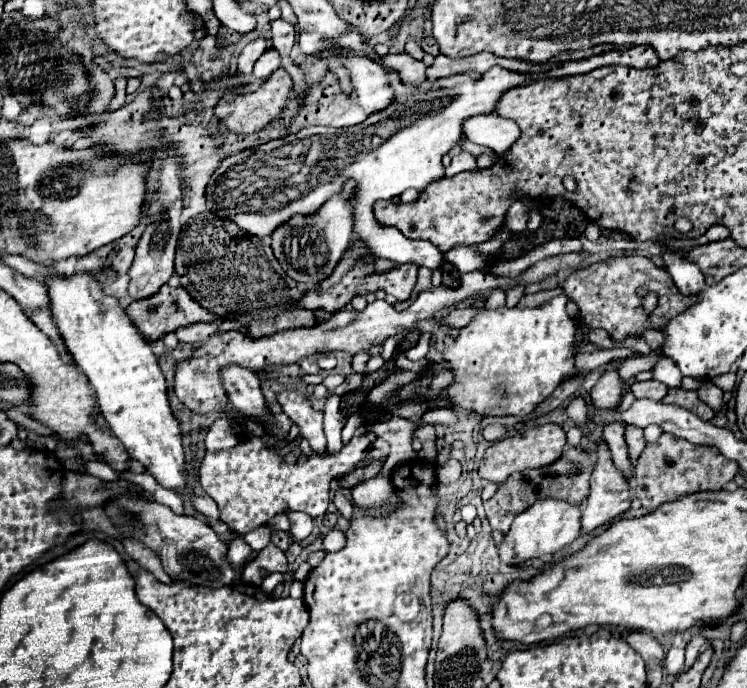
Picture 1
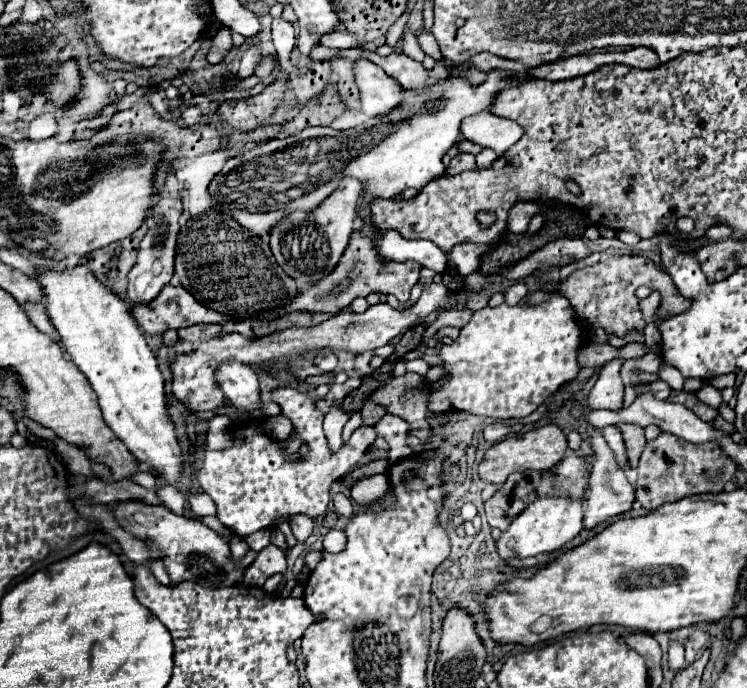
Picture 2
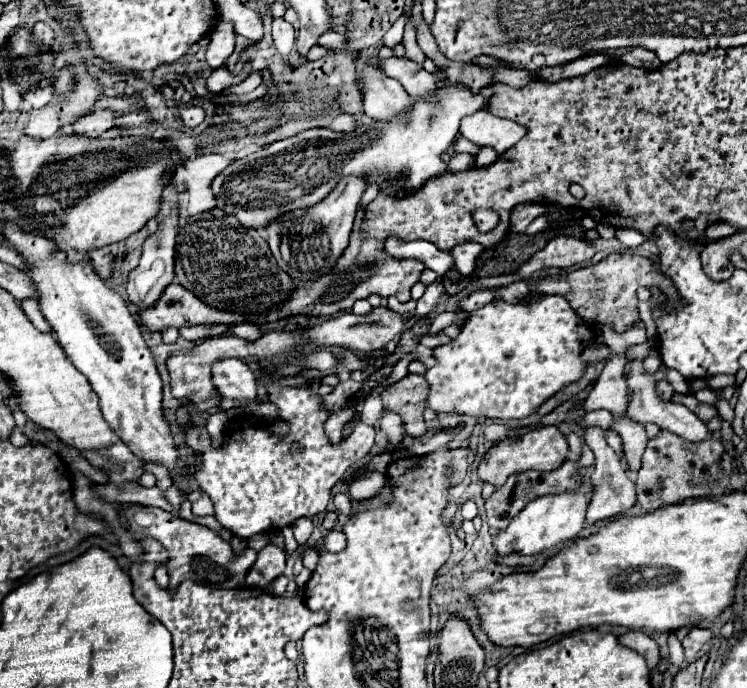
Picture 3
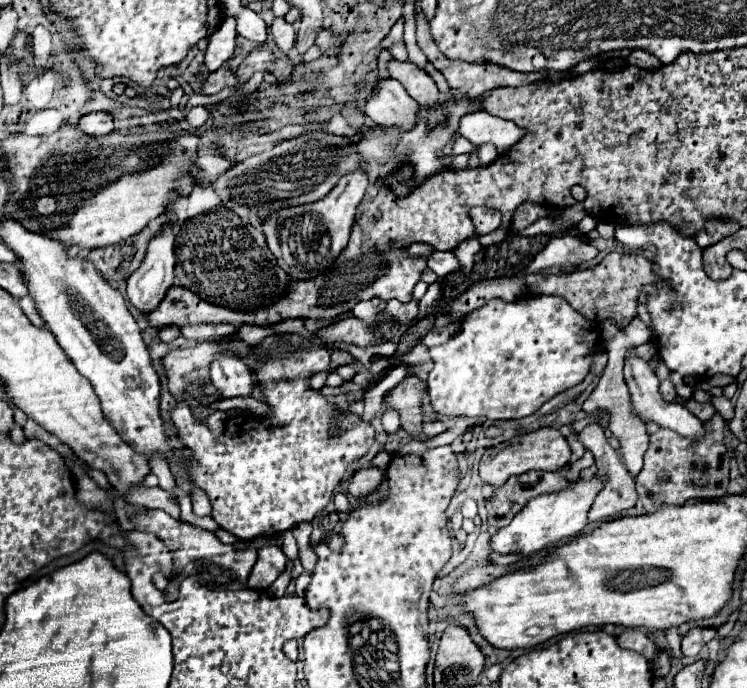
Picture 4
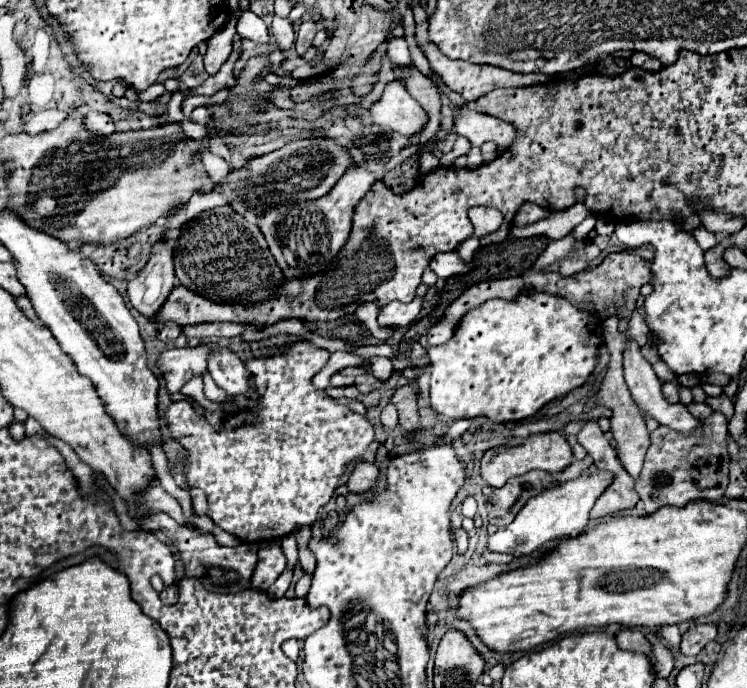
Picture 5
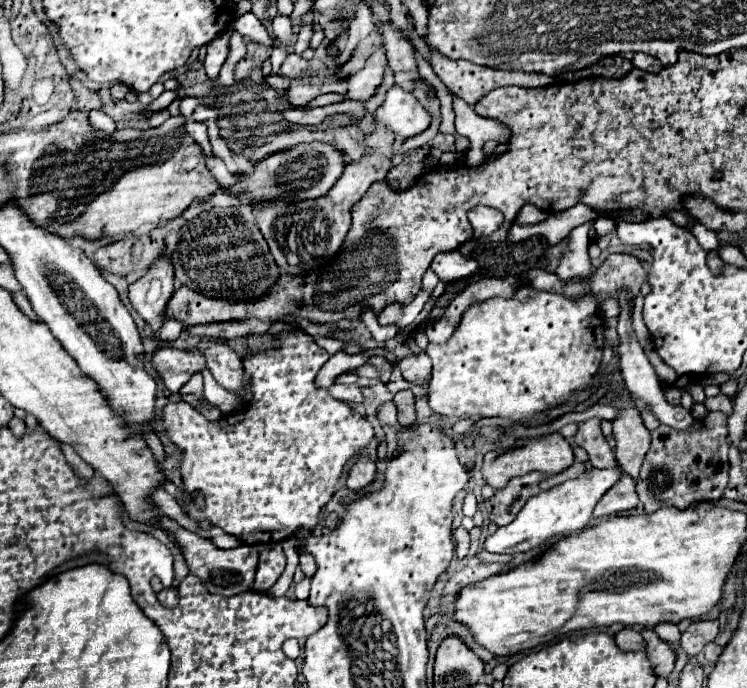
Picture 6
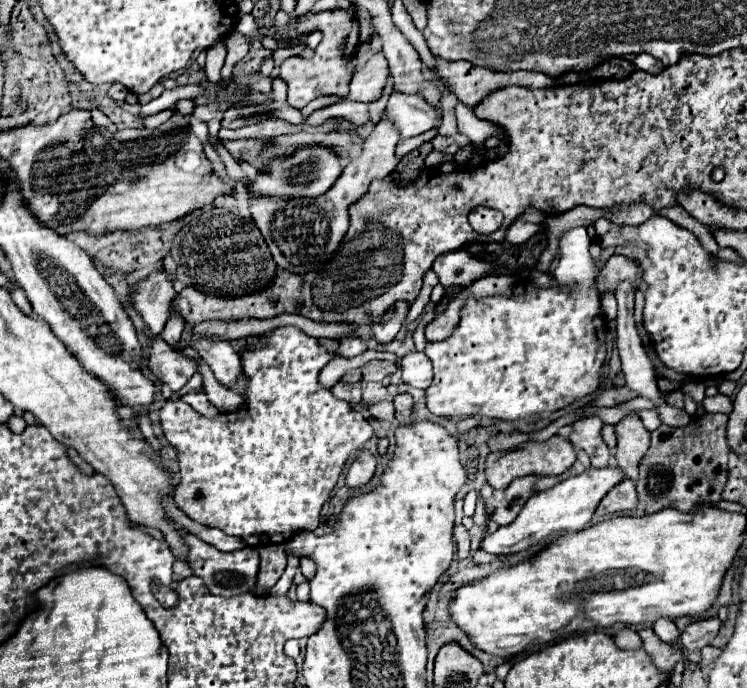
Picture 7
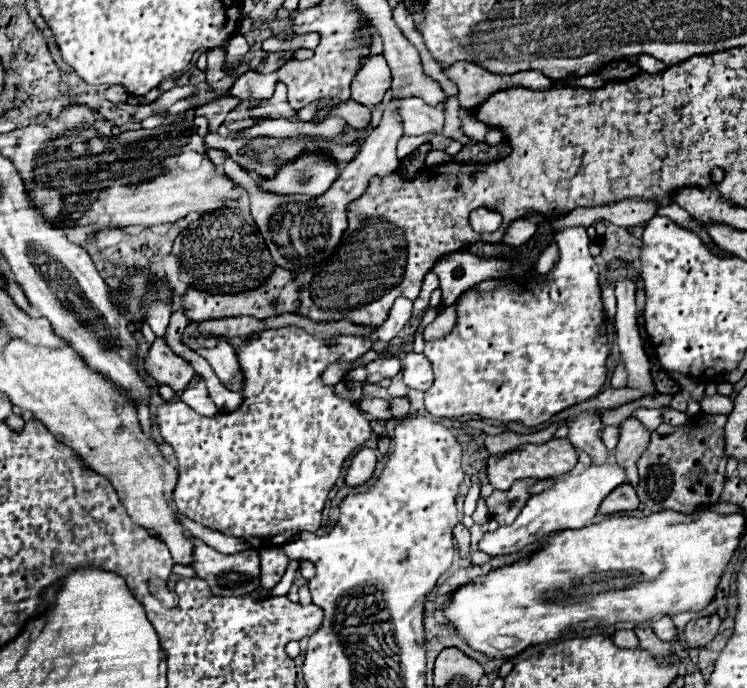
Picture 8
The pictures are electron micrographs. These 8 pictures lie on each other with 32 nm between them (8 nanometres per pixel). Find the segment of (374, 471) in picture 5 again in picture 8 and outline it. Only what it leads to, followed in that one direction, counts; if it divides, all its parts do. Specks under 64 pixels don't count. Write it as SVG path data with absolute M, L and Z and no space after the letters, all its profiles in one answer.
M360 448L346 472L346 484L348 486L366 484L372 478L374 468L376 468L376 454L370 448Z

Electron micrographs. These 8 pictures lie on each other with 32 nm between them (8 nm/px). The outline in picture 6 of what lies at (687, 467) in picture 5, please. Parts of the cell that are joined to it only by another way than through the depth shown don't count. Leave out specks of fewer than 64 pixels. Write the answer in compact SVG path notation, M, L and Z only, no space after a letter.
M710 412L690 430L676 432L668 426L658 426L652 432L652 446L644 458L636 492L646 512L656 512L662 506L688 508L696 502L716 502L722 498L728 484L728 416Z

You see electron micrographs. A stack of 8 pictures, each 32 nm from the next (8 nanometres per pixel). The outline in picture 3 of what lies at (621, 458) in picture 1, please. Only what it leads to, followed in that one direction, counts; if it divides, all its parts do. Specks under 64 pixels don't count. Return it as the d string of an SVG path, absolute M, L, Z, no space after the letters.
M608 428L604 434L606 434L606 442L608 442L608 446L610 446L620 458L624 458L624 454L622 454L622 438L620 438L612 428Z

